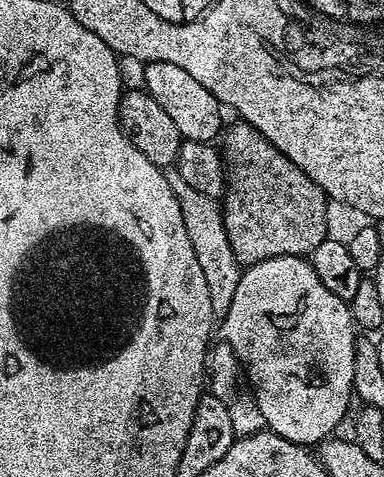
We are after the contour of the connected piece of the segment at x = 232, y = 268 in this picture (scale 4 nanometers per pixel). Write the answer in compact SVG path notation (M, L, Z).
M173 169L166 172L169 189L177 197L181 205L181 217L185 220L185 233L189 233L189 241L193 245L193 253L201 264L201 274L205 277L205 285L209 285L209 305L213 305L216 320L223 320L229 313L229 304L233 301L233 293L237 293L237 281L241 274L241 264L233 257L233 245L229 245L229 237L225 237L223 210L216 200L205 197L205 193L197 193Z

